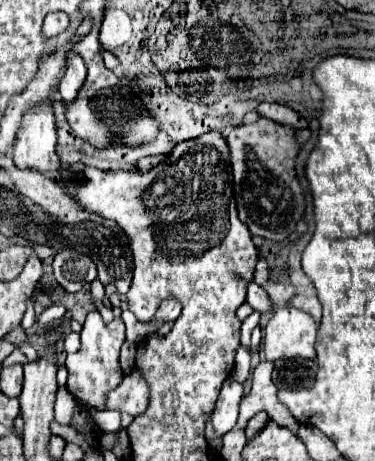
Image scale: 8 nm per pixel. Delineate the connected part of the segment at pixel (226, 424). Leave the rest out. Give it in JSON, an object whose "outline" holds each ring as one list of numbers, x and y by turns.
{"outline":[[228,377,222,385,214,415,212,415,212,425,218,431,218,437,222,437,224,433,228,433,238,419,238,405,244,397,244,385,234,381,232,377]]}

